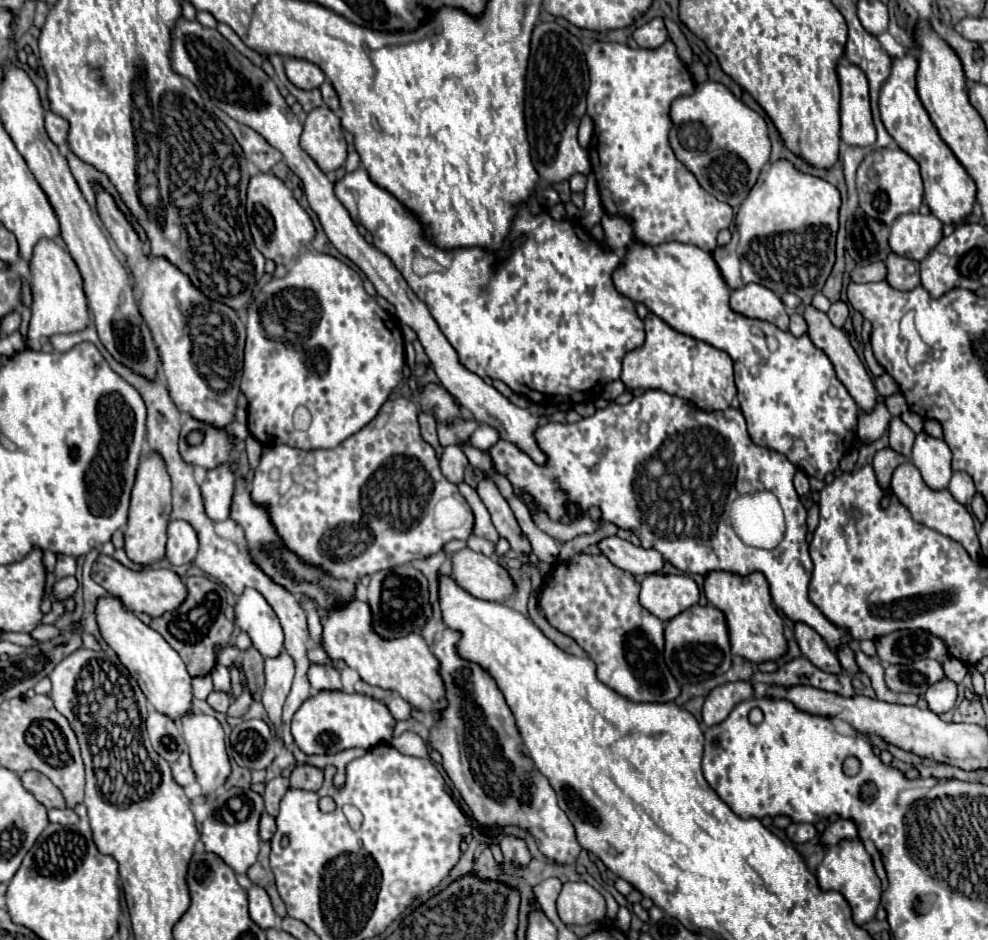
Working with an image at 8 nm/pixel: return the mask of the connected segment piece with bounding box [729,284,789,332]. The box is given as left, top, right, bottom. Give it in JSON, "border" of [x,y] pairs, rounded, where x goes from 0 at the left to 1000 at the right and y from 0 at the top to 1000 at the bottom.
{"border":[[[756,302],[754,306],[740,311],[740,330],[752,334],[756,338],[766,338],[774,343],[782,343],[793,353],[799,351],[799,336],[795,332],[793,321],[778,306],[770,302]]]}

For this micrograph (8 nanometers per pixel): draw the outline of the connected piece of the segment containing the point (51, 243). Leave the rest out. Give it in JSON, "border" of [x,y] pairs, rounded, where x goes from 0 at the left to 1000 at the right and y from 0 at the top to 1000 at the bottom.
{"border":[[[41,255],[35,262],[33,274],[29,279],[33,291],[33,336],[29,345],[29,370],[39,372],[39,360],[54,357],[54,355],[70,355],[82,353],[92,345],[90,321],[84,309],[84,298],[78,281],[70,272],[68,264],[56,255]]]}

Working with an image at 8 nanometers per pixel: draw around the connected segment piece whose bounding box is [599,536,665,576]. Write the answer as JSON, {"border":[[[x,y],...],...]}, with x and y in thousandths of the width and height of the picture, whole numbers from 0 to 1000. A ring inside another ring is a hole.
{"border":[[[624,570],[608,574],[606,583],[624,604],[639,609],[641,613],[669,609],[671,602],[673,602],[673,596],[665,585],[641,581],[639,577],[629,574]]]}

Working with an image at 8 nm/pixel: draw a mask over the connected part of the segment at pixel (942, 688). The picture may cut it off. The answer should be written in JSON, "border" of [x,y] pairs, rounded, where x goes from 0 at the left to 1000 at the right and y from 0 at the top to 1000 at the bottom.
{"border":[[[961,721],[950,723],[948,728],[940,730],[940,734],[936,736],[936,745],[940,749],[940,755],[946,760],[963,755],[967,751],[967,743],[969,743],[969,728],[963,726]]]}

